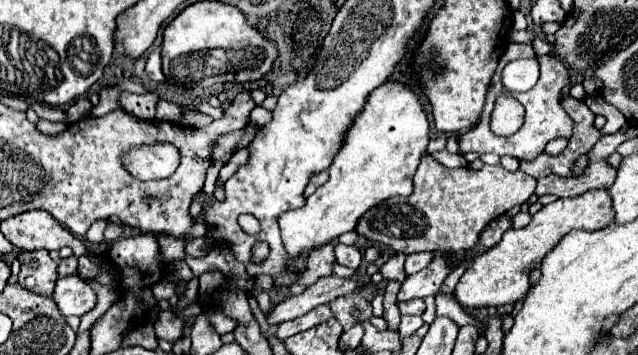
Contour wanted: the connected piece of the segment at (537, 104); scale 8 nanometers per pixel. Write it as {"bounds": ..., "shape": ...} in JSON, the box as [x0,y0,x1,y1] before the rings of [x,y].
{"bounds":[459,45,573,161],"shape":[[[507,45],[505,53],[501,55],[499,59],[499,65],[497,65],[497,71],[491,79],[491,87],[489,87],[489,95],[487,95],[487,101],[485,101],[485,109],[483,109],[483,115],[477,123],[477,127],[473,127],[471,131],[463,133],[461,139],[459,139],[459,147],[461,147],[461,153],[469,153],[469,151],[475,151],[475,153],[495,153],[499,157],[503,155],[509,155],[509,157],[515,157],[515,159],[521,159],[521,161],[533,161],[537,155],[541,155],[545,151],[545,145],[551,141],[551,139],[571,139],[573,135],[573,119],[567,115],[567,111],[563,109],[561,101],[563,101],[563,87],[567,87],[571,81],[569,81],[569,73],[567,73],[567,67],[555,57],[555,55],[543,55],[543,57],[535,57],[539,59],[539,65],[541,65],[541,77],[537,81],[537,85],[525,93],[515,93],[515,99],[525,107],[525,123],[523,127],[515,133],[515,135],[509,135],[509,137],[499,137],[491,131],[491,111],[493,111],[493,105],[495,105],[495,99],[505,95],[507,89],[503,87],[501,83],[501,71],[503,67],[513,61],[513,59],[521,59],[521,57],[535,57],[533,53],[533,47],[531,45]]]}

